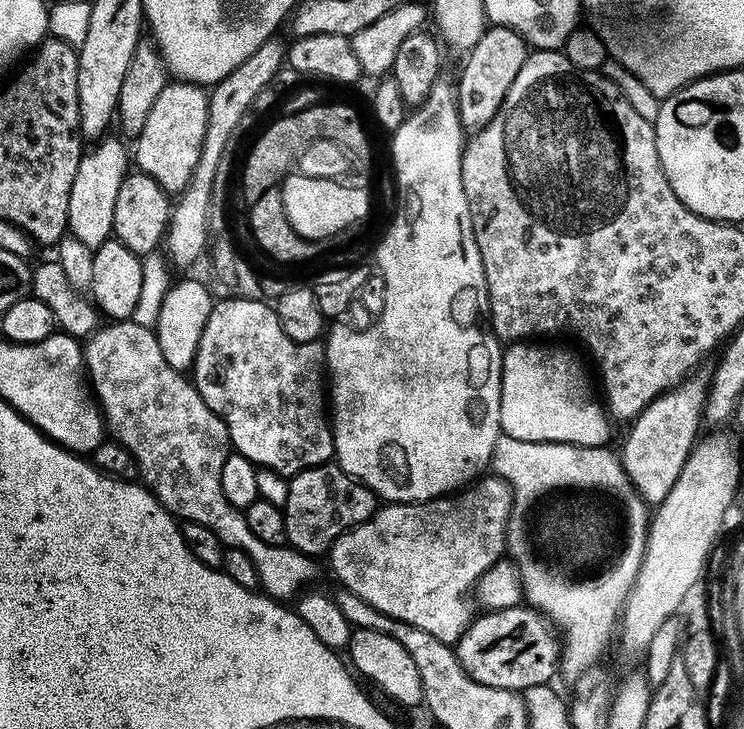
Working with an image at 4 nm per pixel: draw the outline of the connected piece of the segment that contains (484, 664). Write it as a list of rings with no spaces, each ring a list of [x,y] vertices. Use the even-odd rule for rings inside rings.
[[[519,604],[488,610],[480,615],[473,619],[454,646],[464,672],[476,684],[525,692],[530,687],[549,685],[553,681],[560,668],[562,646],[557,631],[549,626],[541,613],[526,604]]]

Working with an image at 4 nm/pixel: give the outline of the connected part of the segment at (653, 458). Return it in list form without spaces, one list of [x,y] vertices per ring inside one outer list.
[[[700,374],[685,377],[675,388],[648,403],[629,427],[628,438],[620,450],[621,464],[645,503],[656,506],[663,501],[696,444],[709,385],[705,375],[696,375]]]

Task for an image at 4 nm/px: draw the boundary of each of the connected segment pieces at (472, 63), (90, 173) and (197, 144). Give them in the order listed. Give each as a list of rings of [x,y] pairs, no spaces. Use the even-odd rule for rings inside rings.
[[[506,26],[485,27],[483,34],[473,48],[467,49],[464,69],[460,72],[460,81],[455,81],[456,109],[460,115],[460,124],[469,133],[475,134],[487,126],[490,118],[498,114],[522,62],[530,54],[530,46],[517,32]]]
[[[116,138],[101,139],[89,153],[80,157],[78,170],[71,183],[69,209],[67,210],[68,232],[91,248],[100,247],[112,236],[114,206],[121,182],[130,168],[130,152]]]
[[[169,82],[162,94],[158,94],[154,106],[150,106],[146,126],[142,126],[139,136],[135,137],[135,167],[160,184],[169,194],[181,193],[195,172],[207,130],[208,99],[209,93],[201,85]]]

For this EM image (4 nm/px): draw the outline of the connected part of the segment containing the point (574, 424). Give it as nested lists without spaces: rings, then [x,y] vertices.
[[[512,342],[503,349],[500,361],[500,430],[503,435],[510,438],[520,439],[528,443],[566,443],[576,447],[600,447],[603,448],[609,443],[612,436],[613,425],[610,417],[602,407],[601,401],[592,393],[592,384],[588,381],[588,376],[584,373],[584,368],[567,352],[564,348],[543,348],[540,342]]]

